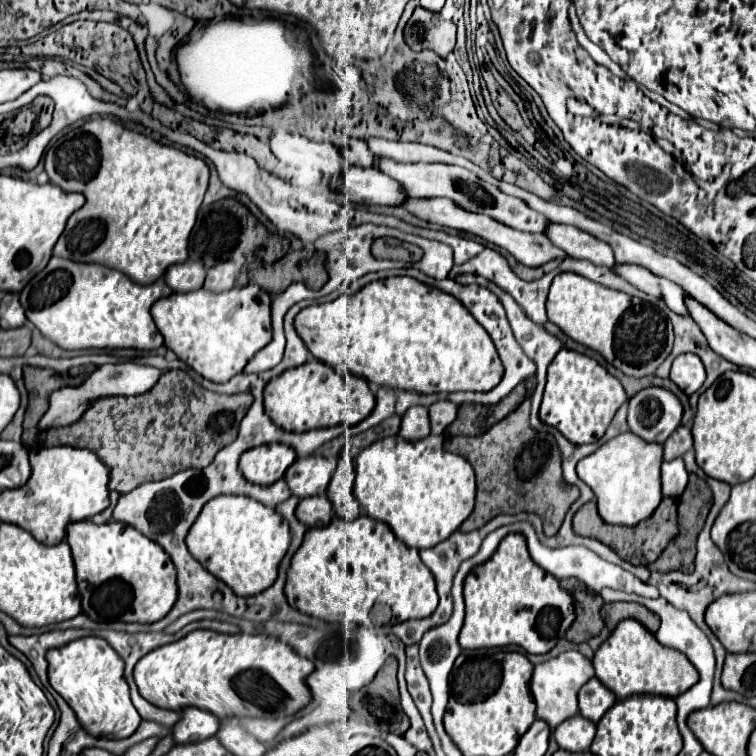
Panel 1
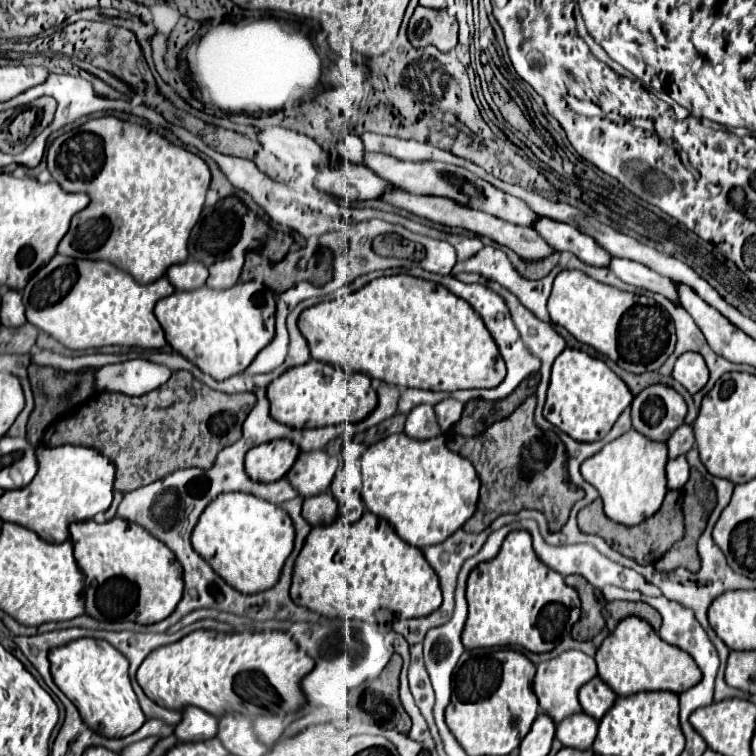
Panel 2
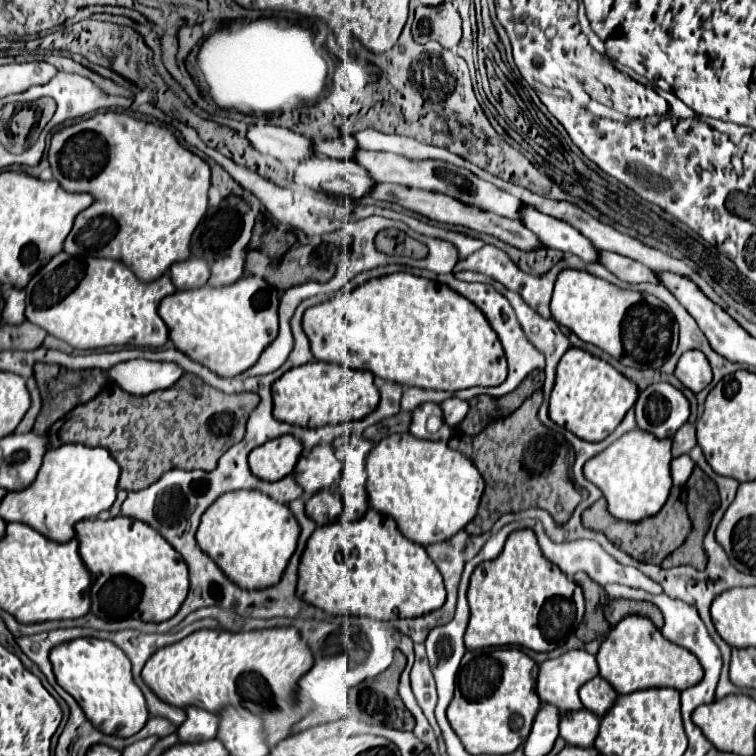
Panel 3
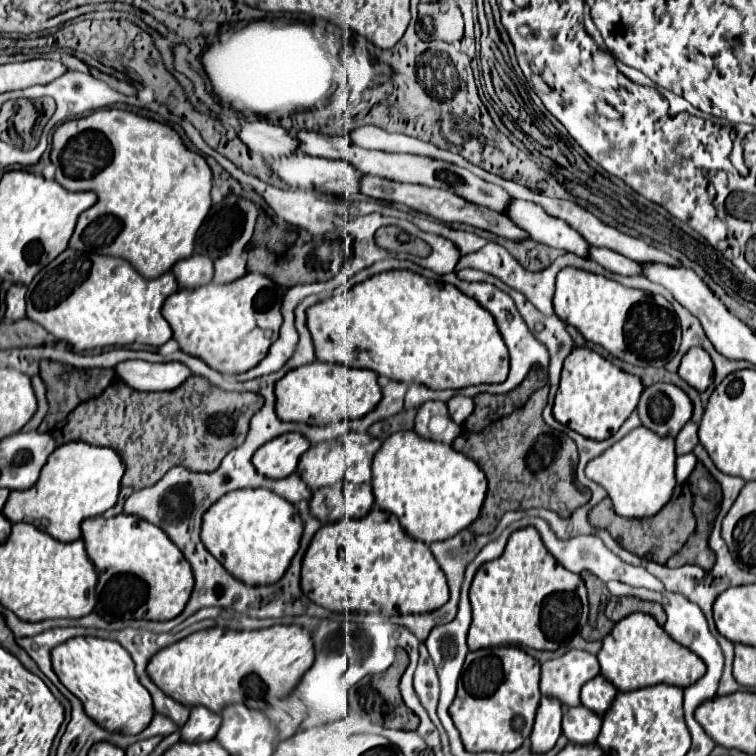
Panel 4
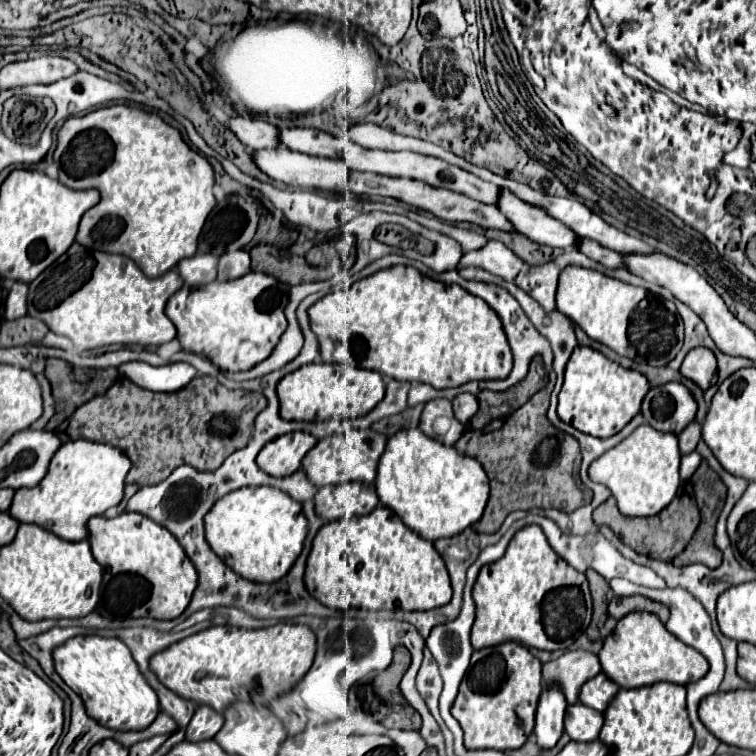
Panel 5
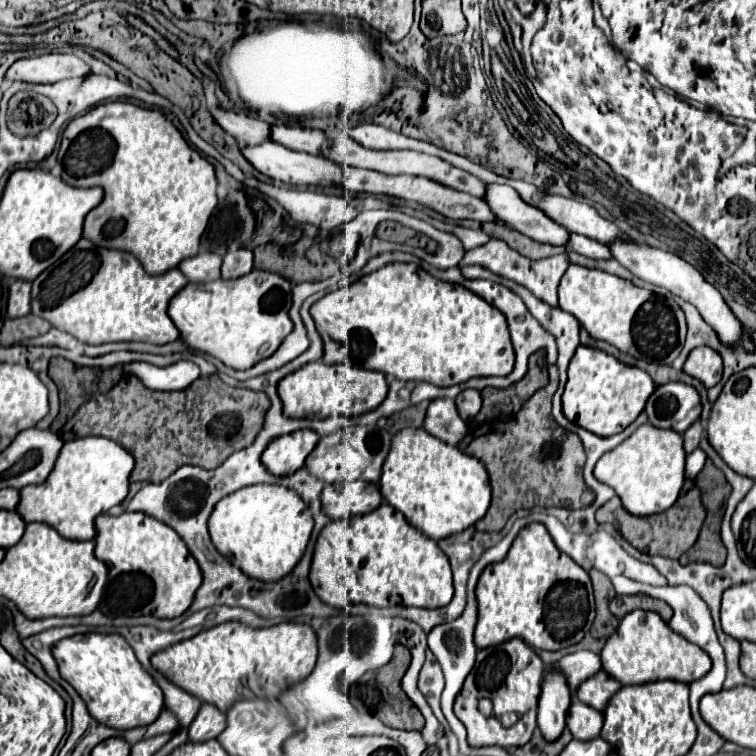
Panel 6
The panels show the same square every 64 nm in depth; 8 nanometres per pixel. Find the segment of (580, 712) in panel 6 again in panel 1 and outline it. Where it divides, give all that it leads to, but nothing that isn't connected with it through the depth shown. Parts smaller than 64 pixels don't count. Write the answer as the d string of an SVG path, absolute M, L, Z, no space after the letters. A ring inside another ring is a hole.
M576 714L564 720L556 730L554 738L562 750L570 752L586 752L596 736L596 724L586 720L584 716Z

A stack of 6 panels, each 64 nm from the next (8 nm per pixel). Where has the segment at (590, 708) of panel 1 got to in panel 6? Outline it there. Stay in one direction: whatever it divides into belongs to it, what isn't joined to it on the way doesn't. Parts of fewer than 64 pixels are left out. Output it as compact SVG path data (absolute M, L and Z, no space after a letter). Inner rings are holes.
M604 670L596 672L594 676L590 676L588 680L584 680L578 690L576 690L576 698L596 710L604 710L608 700L614 696L614 692L620 690L620 682L614 680L612 676L608 676Z

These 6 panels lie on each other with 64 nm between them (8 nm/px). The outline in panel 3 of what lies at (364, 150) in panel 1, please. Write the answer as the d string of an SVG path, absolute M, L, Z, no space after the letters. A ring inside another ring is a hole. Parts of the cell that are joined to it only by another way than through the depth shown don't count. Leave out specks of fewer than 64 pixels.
M342 136L336 140L314 140L312 146L314 154L322 154L328 158L344 158L344 160L352 160L354 150L356 150L354 136Z

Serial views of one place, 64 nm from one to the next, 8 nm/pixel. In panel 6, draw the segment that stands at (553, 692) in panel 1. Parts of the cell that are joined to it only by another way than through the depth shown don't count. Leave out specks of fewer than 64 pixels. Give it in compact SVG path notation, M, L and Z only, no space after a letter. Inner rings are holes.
M578 650L574 654L564 656L562 660L558 660L556 664L552 664L550 668L560 668L562 674L566 674L568 678L568 686L572 692L576 692L576 688L590 678L592 674L596 674L602 668L600 656L590 652L590 650Z

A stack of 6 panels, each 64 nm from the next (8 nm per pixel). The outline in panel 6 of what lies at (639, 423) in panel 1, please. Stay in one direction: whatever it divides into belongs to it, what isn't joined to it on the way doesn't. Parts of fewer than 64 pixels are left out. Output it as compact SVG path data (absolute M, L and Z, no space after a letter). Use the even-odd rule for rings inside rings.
M668 382L654 390L648 398L646 414L656 428L676 428L676 432L686 432L700 414L702 404L698 392L682 382Z

